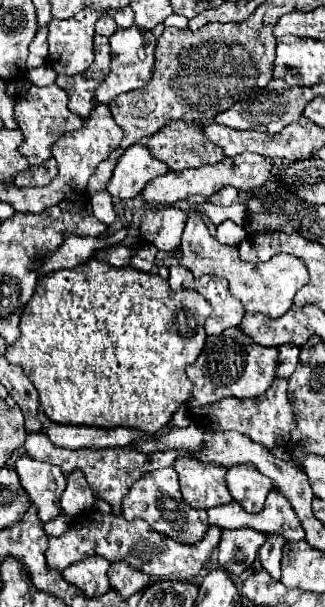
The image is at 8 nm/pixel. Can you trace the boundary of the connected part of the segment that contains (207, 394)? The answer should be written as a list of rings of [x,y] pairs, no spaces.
[[[228,328],[220,336],[208,336],[206,344],[194,364],[186,368],[188,378],[194,384],[192,396],[188,398],[190,408],[200,408],[214,404],[220,398],[258,398],[262,396],[270,382],[276,378],[278,348],[264,348],[250,340],[240,328]]]

